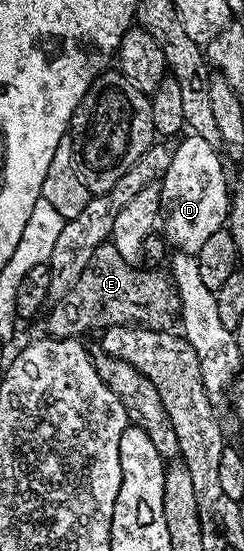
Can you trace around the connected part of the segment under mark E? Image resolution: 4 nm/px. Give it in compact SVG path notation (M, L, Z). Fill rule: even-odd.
M110 243L97 247L81 279L69 287L64 297L50 306L46 332L53 337L82 338L82 333L102 331L114 325L133 325L142 322L143 313L152 317L152 322L167 323L179 316L179 292L175 283L162 268L143 267L135 269L132 262L119 254L117 247Z

